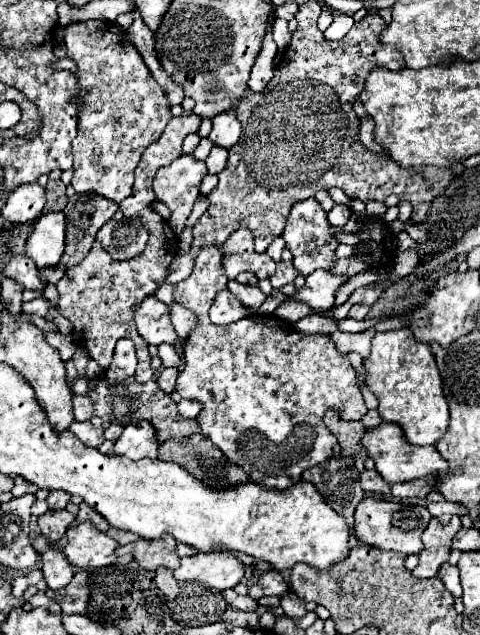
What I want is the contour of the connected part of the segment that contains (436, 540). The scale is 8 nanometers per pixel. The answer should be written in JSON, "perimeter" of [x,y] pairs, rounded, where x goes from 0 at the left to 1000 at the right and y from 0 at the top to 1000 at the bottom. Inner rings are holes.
{"perimeter":[[[900,814],[888,836],[879,839],[883,865],[875,871],[875,887],[858,899],[858,906],[888,909],[888,912],[908,909],[917,890],[929,887],[938,877],[942,849],[958,833],[963,833],[963,824],[954,814],[942,814],[942,820],[929,827],[921,827],[908,814]]]}

